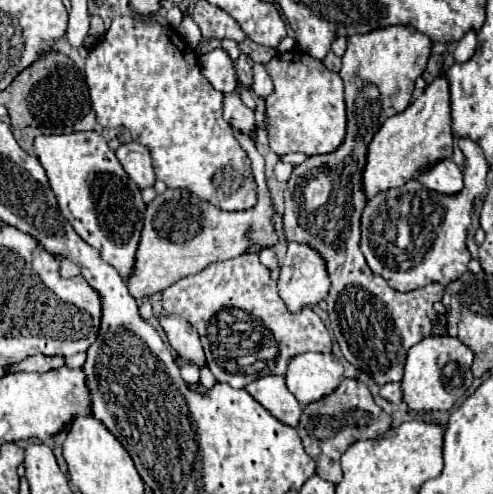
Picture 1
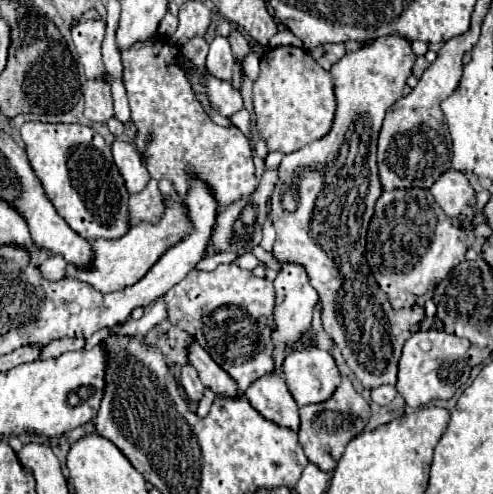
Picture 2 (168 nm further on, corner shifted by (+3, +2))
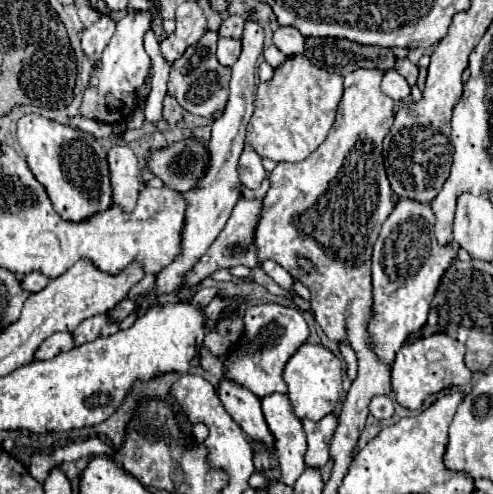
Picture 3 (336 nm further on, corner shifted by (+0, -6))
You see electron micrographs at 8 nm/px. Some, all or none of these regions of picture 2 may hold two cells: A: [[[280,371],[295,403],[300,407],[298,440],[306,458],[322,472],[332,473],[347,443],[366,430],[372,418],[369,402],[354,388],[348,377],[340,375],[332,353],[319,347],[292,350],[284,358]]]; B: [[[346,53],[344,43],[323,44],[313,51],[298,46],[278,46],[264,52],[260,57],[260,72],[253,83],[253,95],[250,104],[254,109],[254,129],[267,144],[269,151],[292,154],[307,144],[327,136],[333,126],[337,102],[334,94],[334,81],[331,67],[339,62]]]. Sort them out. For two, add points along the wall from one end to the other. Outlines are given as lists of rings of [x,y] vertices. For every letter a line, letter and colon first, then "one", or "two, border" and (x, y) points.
A: two, border (342, 376), (328, 398), (323, 401), (306, 403), (300, 407)
B: two, border (310, 51), (310, 55), (323, 68), (329, 71)

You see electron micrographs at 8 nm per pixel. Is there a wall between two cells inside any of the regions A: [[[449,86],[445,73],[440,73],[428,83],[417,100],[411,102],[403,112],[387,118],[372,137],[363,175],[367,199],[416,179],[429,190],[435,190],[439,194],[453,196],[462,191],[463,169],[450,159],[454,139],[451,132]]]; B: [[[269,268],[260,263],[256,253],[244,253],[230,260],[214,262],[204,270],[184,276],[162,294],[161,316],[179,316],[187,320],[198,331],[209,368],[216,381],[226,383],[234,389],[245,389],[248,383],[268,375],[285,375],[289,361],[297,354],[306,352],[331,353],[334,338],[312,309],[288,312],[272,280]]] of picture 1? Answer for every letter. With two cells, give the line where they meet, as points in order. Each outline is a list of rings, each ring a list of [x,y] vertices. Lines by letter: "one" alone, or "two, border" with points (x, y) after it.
A: two, border (449, 159), (445, 158), (438, 161), (416, 178)
B: one

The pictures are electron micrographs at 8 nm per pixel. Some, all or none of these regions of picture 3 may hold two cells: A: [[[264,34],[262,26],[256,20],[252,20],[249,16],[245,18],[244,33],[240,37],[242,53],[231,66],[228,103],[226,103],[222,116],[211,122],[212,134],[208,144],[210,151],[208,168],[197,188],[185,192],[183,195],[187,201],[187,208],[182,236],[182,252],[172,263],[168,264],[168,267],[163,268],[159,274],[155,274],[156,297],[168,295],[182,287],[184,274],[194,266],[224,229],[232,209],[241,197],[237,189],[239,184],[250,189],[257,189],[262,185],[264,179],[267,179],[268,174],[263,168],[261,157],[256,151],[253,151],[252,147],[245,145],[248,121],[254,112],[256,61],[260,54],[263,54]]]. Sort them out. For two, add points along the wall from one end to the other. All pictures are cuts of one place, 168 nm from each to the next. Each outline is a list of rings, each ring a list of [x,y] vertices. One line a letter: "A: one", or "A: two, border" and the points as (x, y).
A: two, border (246, 146), (241, 151), (236, 166), (241, 183)

